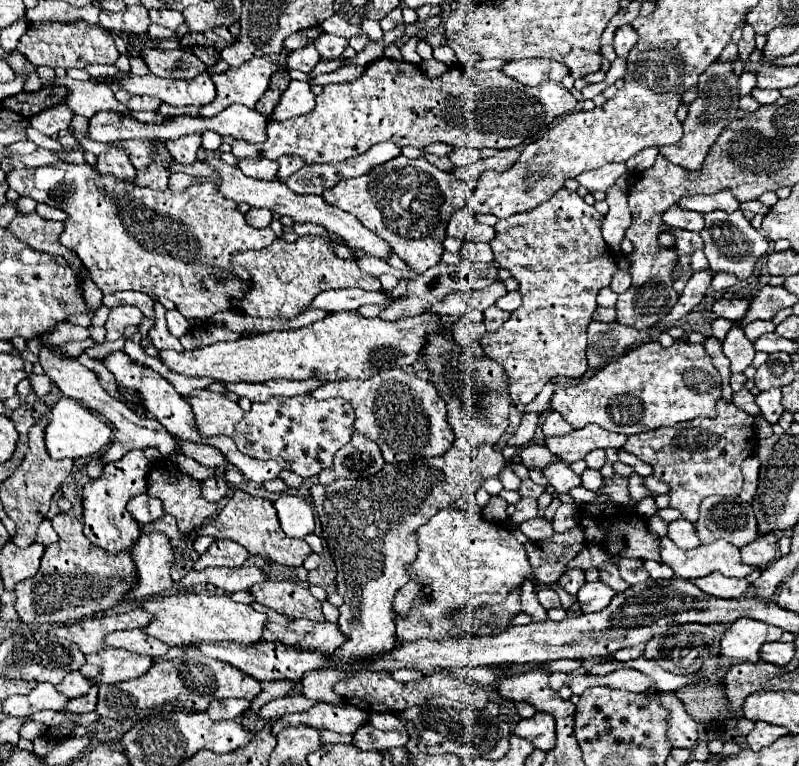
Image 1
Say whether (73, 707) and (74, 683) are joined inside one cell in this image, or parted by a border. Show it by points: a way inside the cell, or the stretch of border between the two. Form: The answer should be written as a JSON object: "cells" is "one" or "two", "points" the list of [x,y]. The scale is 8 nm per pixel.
{"cells":"two","points":[[70,699],[75,699],[76,697],[81,697],[82,695],[85,695],[94,685]]}

